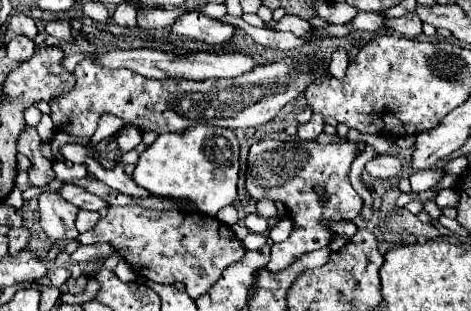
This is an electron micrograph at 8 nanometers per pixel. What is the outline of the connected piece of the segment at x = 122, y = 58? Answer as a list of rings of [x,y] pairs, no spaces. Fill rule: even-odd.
[[[139,48],[139,50],[111,50],[103,52],[95,62],[101,62],[105,68],[129,68],[133,72],[139,72],[145,78],[155,80],[167,80],[167,78],[185,78],[185,80],[207,80],[207,78],[235,78],[251,68],[257,66],[251,54],[243,52],[189,52],[189,54],[171,54],[161,52],[155,48]]]

